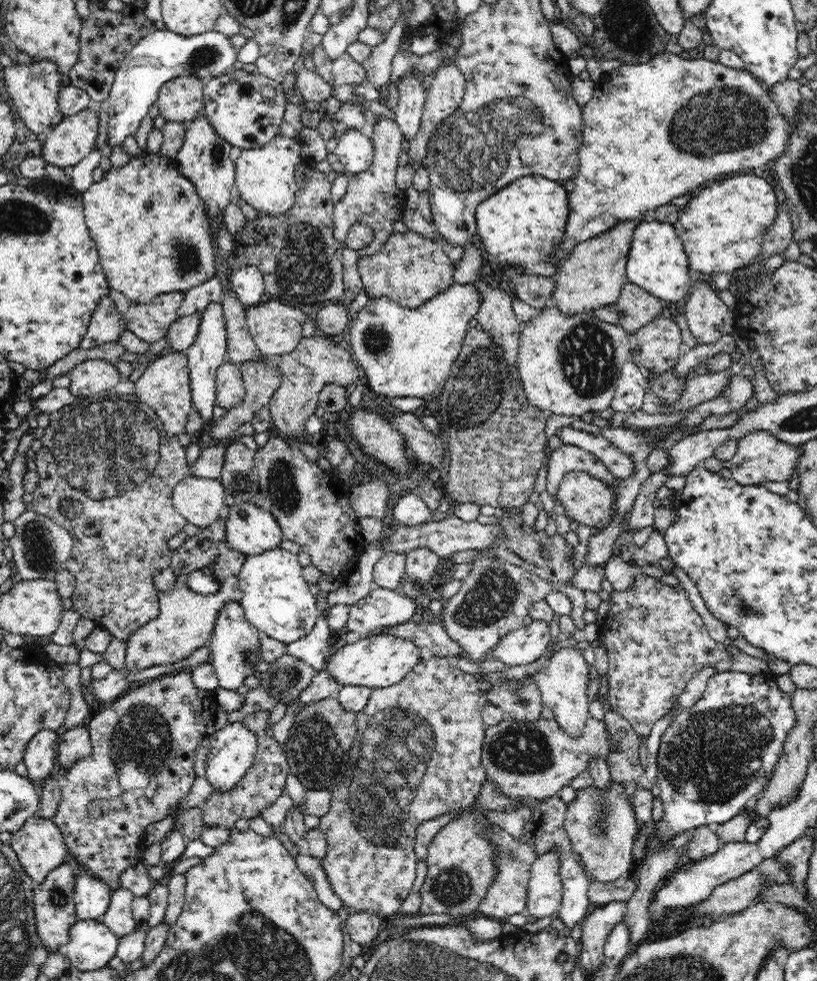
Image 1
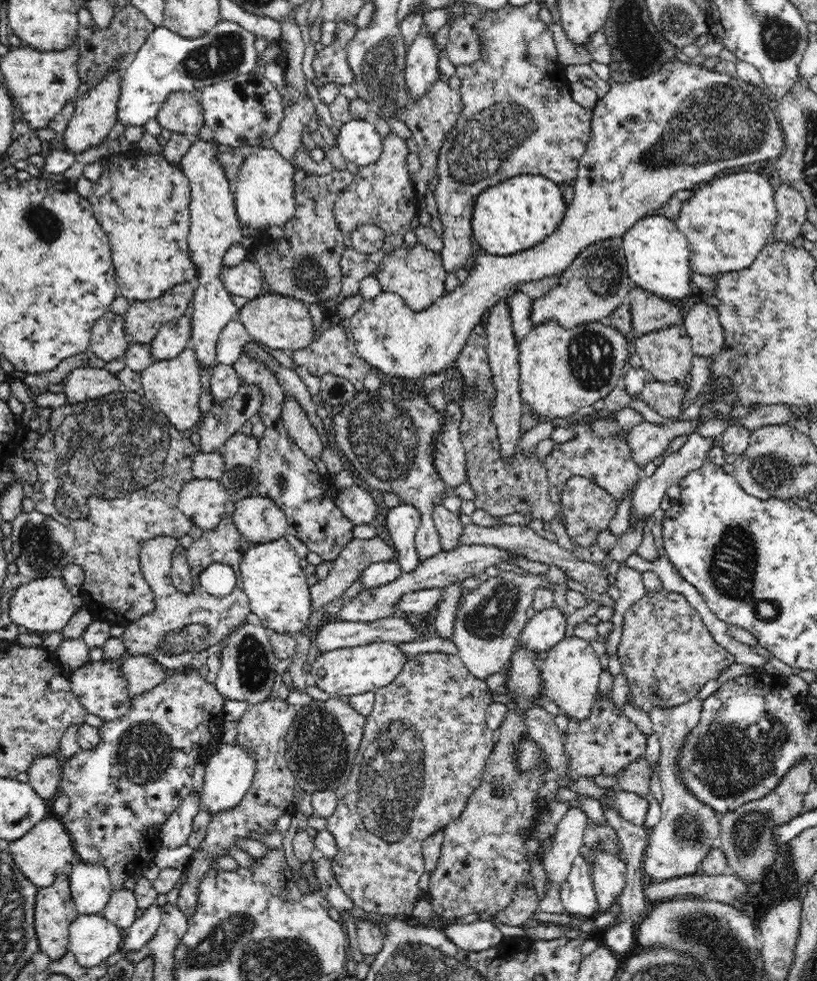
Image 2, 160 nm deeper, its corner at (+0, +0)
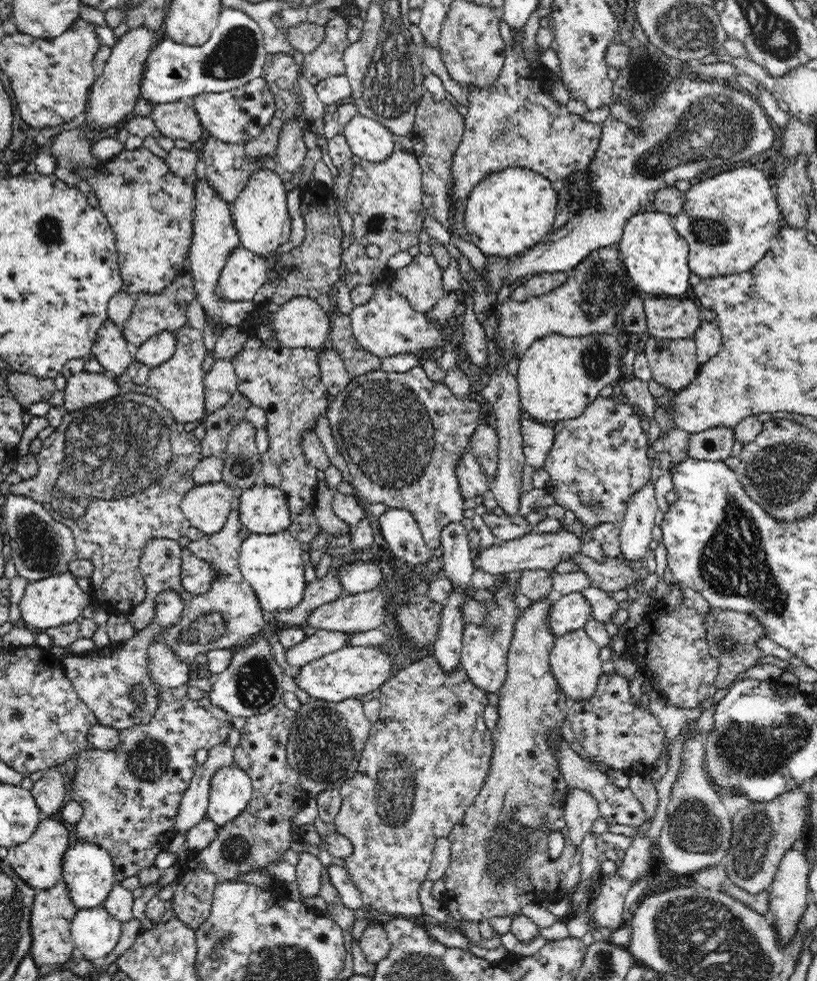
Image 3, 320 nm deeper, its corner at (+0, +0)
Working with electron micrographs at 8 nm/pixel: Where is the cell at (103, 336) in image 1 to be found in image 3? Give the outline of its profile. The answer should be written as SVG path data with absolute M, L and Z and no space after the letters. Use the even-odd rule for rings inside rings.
M110 320L98 329L97 339L91 351L104 370L114 373L115 378L125 374L135 363L130 357L123 332Z

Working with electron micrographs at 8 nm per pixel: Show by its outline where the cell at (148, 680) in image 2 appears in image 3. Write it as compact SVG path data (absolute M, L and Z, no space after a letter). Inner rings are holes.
M154 642L149 648L149 675L160 688L174 688L190 680L190 667L177 657L165 642Z

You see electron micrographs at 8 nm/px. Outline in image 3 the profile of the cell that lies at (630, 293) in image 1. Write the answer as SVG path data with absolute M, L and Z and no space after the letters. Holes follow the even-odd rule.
M655 297L643 300L648 332L659 339L693 339L704 317L691 299Z

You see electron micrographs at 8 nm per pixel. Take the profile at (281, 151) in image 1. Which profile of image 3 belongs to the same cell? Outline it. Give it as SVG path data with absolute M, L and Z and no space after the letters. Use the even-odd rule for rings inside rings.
M261 170L250 177L245 189L231 206L230 214L242 246L260 258L265 258L269 263L284 249L284 245L291 236L291 220L286 200L287 192L284 189L280 171Z

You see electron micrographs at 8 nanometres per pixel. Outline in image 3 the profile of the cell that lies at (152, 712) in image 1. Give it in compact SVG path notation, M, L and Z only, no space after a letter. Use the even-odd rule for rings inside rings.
M202 677L196 680L190 679L186 684L174 688L162 688L159 692L159 700L161 703L160 706L158 706L158 712L156 712L156 715L153 716L153 719L147 725L136 725L129 729L120 729L119 735L121 743L114 750L101 751L98 749L90 749L82 751L77 758L77 774L73 783L69 783L69 798L78 801L82 805L84 816L76 825L76 836L82 840L89 840L94 844L101 844L102 848L105 848L110 853L114 863L116 883L124 878L128 878L129 876L137 876L143 868L148 868L154 865L156 855L160 850L164 850L162 848L162 844L160 844L160 840L162 840L162 838L166 838L164 834L175 832L177 814L182 795L186 792L191 778L194 776L195 768L198 766L194 757L196 751L200 750L200 748L205 748L209 751L215 746L227 744L228 735L233 727L233 722L231 721L232 718L226 712L217 708L217 706L214 706L207 695L201 700L191 700L188 697L188 688L200 688L200 690L204 690L204 692L208 693L212 690L212 686L212 679Z

